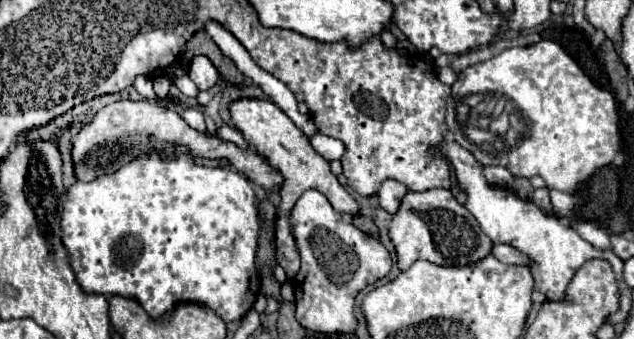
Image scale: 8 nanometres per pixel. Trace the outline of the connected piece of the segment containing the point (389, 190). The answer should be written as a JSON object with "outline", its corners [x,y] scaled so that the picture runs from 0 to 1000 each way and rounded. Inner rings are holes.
{"outline":[[[618,528],[606,534],[603,552],[599,552],[599,563],[596,563],[599,611],[621,634],[621,628],[628,622],[628,605],[631,605],[634,581],[637,581],[640,569],[644,569],[640,546],[634,546],[634,540],[628,540],[628,534],[618,534]]]}

